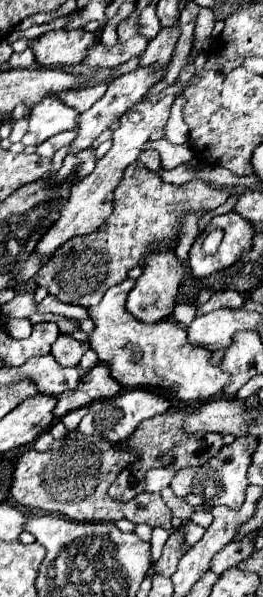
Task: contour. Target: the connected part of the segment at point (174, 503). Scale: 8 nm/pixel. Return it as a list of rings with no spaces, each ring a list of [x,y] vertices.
[[[170,487],[164,488],[161,492],[162,498],[166,505],[170,508],[173,517],[182,518],[182,520],[190,520],[194,512],[210,512],[212,506],[191,506],[178,498]]]

